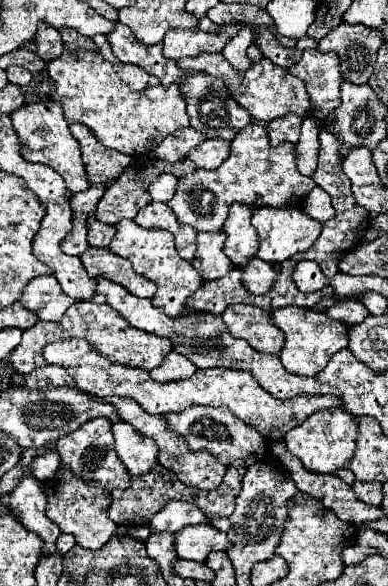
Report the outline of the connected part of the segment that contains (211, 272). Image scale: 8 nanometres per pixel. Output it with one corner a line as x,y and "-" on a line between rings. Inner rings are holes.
200,232
196,238
196,256
192,260
192,266
200,274
202,280
216,280
222,278
232,270
232,260
224,254
224,240
226,234
220,232

